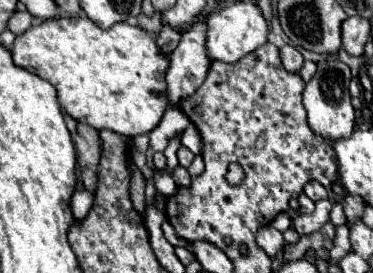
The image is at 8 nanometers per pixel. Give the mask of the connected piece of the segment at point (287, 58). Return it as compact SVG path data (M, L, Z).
M284 45L280 49L280 59L282 59L282 67L286 71L300 71L300 67L304 63L300 51L296 47L292 47L292 45Z

